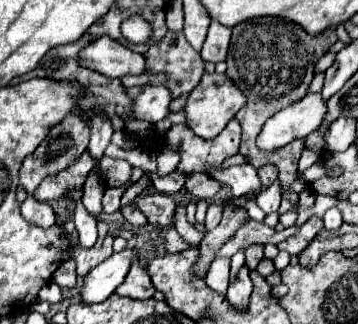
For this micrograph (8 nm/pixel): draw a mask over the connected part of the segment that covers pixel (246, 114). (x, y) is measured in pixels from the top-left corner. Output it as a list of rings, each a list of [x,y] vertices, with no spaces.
[[[266,16],[266,18],[254,18],[246,20],[242,24],[236,24],[232,30],[232,40],[230,40],[230,52],[226,56],[226,76],[248,96],[246,106],[236,114],[236,120],[242,124],[242,144],[240,144],[240,154],[248,156],[249,163],[256,169],[265,164],[278,164],[280,168],[280,186],[284,188],[282,204],[280,204],[280,214],[290,210],[292,206],[298,204],[296,192],[292,192],[290,184],[298,180],[298,158],[304,148],[304,140],[294,140],[288,146],[276,150],[276,152],[262,152],[254,146],[254,140],[266,122],[274,112],[282,110],[288,104],[294,104],[306,94],[308,84],[312,82],[314,76],[314,64],[322,58],[322,54],[336,42],[336,32],[334,28],[326,28],[318,36],[310,36],[304,32],[302,26]]]

